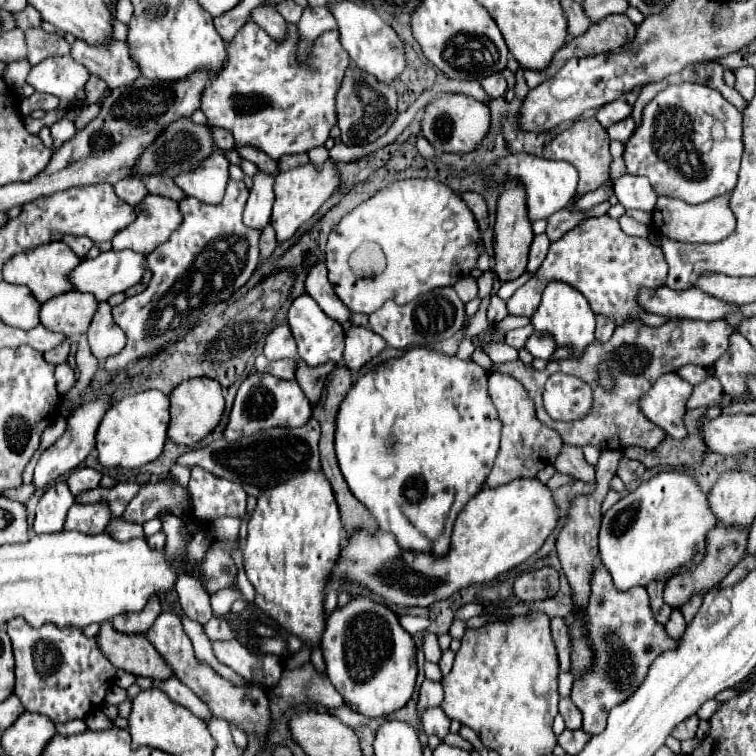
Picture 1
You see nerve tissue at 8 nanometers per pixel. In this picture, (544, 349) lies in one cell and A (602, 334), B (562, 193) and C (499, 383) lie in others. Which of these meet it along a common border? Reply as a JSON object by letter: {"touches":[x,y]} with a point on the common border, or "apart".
{"A":"apart","B":"apart","C":"apart"}

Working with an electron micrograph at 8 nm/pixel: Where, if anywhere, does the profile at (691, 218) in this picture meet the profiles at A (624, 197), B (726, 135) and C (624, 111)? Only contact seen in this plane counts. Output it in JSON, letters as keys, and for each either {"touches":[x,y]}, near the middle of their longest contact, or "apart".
{"A":{"touches":[655,205]},"B":{"touches":[695,203]},"C":"apart"}

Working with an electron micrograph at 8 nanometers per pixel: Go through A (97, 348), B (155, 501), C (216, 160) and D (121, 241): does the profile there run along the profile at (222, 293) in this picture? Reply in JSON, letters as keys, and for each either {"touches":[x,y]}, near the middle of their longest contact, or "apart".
{"A":{"touches":[124,333]},"B":"apart","C":{"touches":[210,203]},"D":{"touches":[172,232]}}

